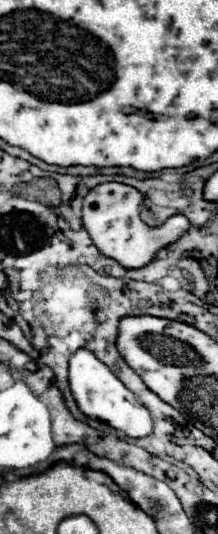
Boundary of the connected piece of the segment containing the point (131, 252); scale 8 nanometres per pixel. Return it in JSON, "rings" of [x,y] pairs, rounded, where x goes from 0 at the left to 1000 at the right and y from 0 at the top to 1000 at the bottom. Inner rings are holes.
{"rings":[[[468,343],[385,369],[376,414],[394,433],[486,481],[541,489],[578,504],[670,500],[743,466],[798,459],[798,451],[817,451],[872,427],[867,412],[826,399],[789,403],[743,423],[683,425],[642,410],[642,391],[651,365],[569,343]]]}

